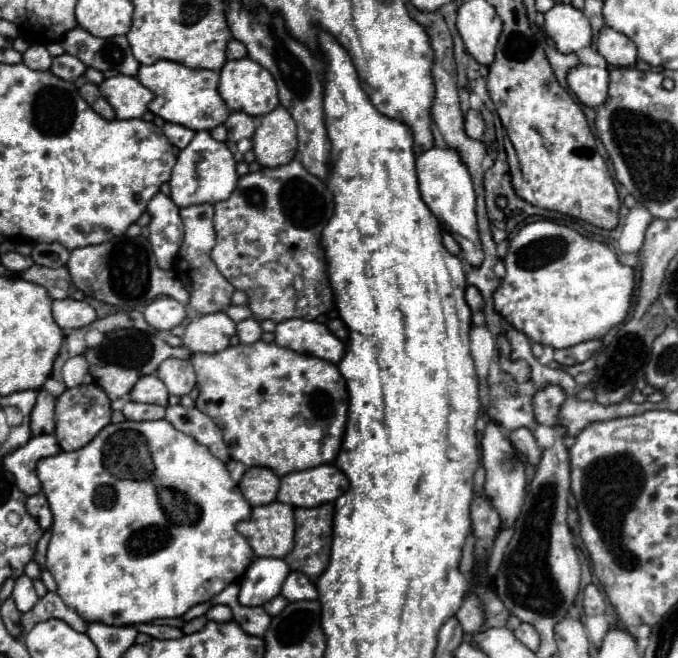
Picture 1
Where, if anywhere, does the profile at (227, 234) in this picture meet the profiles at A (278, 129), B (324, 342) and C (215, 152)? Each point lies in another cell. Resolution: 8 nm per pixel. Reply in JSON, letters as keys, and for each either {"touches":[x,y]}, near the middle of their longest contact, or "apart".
{"A":{"touches":[278,165]},"B":{"touches":[297,317]},"C":{"touches":[231,193]}}

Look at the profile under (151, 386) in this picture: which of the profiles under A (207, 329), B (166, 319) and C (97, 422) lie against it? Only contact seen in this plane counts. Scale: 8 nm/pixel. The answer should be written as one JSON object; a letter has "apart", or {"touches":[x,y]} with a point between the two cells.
{"A":"apart","B":"apart","C":"apart"}

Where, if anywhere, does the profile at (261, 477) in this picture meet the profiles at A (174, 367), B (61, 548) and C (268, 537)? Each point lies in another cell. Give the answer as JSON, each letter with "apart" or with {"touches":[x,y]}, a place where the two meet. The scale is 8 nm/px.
{"A":"apart","B":{"touches":[243,495]},"C":{"touches":[265,504]}}

